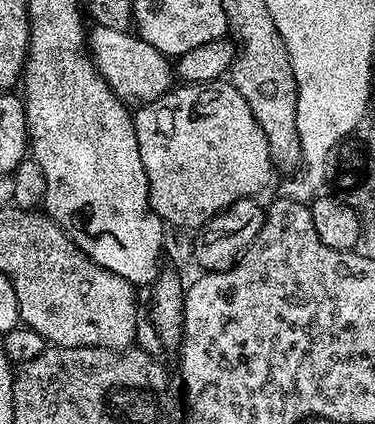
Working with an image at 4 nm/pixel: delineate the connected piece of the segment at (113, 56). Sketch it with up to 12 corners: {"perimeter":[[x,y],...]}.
{"perimeter":[[94,26],[87,51],[134,108],[174,86],[174,64],[132,30]]}

